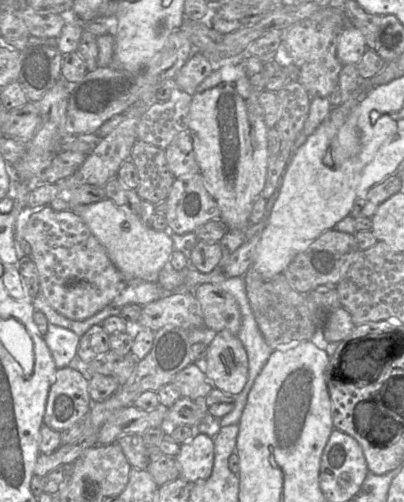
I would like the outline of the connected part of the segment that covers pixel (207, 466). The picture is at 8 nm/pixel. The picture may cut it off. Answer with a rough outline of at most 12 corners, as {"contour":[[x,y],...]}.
{"contour":[[214,437],[180,445],[180,477],[205,481],[213,471]]}

